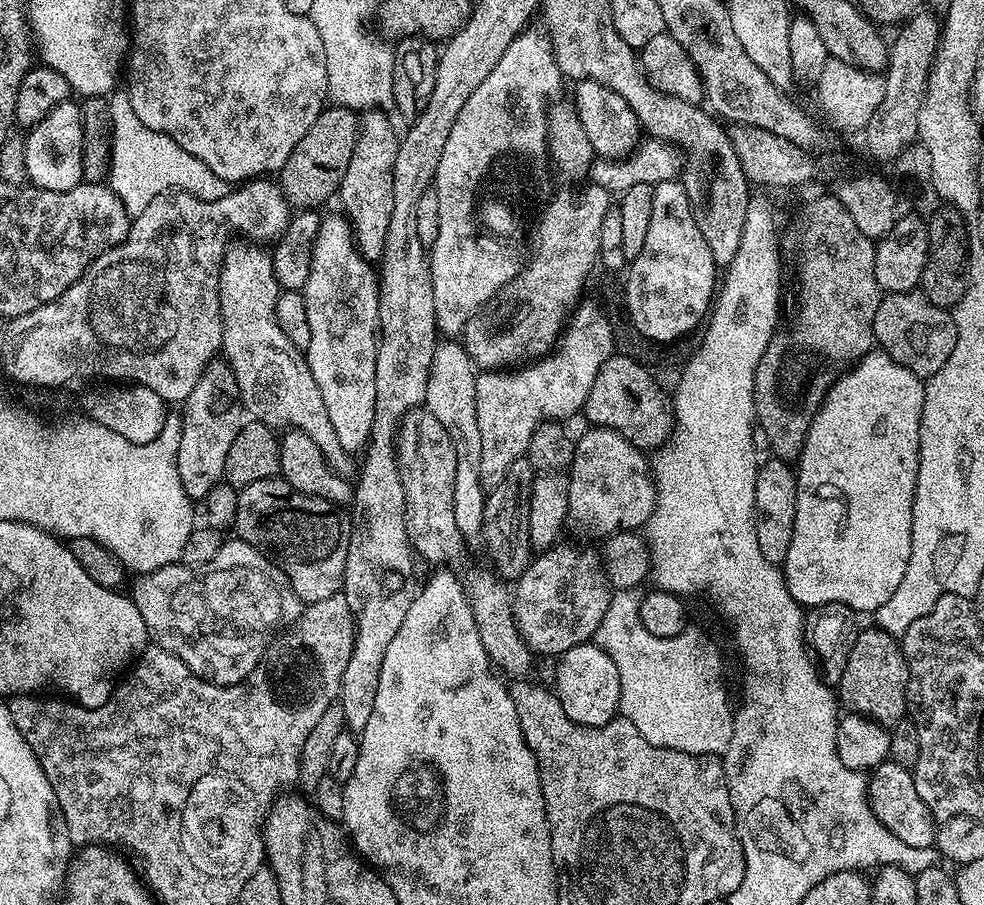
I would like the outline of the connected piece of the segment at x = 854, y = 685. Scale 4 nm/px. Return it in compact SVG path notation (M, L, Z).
M869 626L868 629L857 631L854 650L850 650L846 670L842 670L842 678L838 685L838 700L844 704L849 713L866 716L869 720L885 726L893 726L900 719L905 719L908 711L908 667L904 661L904 649L901 641L895 636L886 634L881 628Z

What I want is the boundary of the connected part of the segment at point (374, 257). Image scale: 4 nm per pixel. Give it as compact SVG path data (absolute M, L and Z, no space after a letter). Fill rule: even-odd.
M368 110L360 116L358 142L354 146L350 166L346 166L338 193L338 201L344 207L341 208L343 215L352 225L356 247L369 262L379 261L383 257L390 218L394 214L394 162L398 158L400 136L388 115L384 110Z

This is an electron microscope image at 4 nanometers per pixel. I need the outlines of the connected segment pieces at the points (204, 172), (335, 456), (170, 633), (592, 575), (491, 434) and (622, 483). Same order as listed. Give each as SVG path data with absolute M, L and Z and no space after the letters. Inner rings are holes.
M113 91L108 105L112 119L112 165L108 167L106 184L120 199L129 217L142 214L142 210L146 210L146 206L150 206L150 202L154 202L154 198L163 192L185 192L206 202L214 202L221 200L230 190L230 185L218 178L206 162L194 158L194 154L186 154L174 138L158 130L150 130L150 126L134 114L127 91Z
M243 238L237 239L235 242L229 243L228 249L224 252L224 261L220 267L220 313L222 314L222 356L229 368L232 369L234 378L238 382L238 390L240 391L240 403L243 404L245 413L251 419L261 420L267 428L273 430L295 430L306 434L306 438L310 438L318 446L318 450L322 450L322 454L326 458L326 462L340 476L345 478L351 477L354 472L354 464L352 468L353 457L344 449L342 444L338 442L338 434L334 434L334 426L330 422L330 414L326 414L326 402L322 402L322 393L318 390L318 382L314 382L314 374L310 374L310 366L308 365L308 357L301 349L294 346L294 342L290 342L290 338L286 338L286 334L282 334L282 326L278 326L278 318L276 317L276 303L281 294L280 283L276 281L276 275L272 272L272 257L267 251L263 252L261 245L256 242L249 242Z
M239 538L231 539L232 540L225 539L223 543L221 543L218 554L214 554L214 558L210 558L210 562L206 562L206 566L188 568L179 562L171 564L170 566L162 566L153 572L145 572L137 575L135 579L133 579L136 581L133 582L132 589L130 589L134 606L138 606L138 614L142 614L142 622L146 622L149 637L154 641L155 647L174 654L195 676L200 676L204 680L210 680L213 684L219 684L221 686L245 683L250 673L258 666L260 659L263 658L266 651L266 641L269 637L279 633L281 630L287 629L289 626L295 625L296 619L300 617L302 611L302 601L294 594L294 590L290 586L290 582L286 578L284 571L281 570L278 565L273 564L268 557L261 554L254 546L242 542Z
M557 543L541 551L528 565L514 584L511 597L512 609L516 615L516 625L522 638L528 643L533 653L559 658L571 647L587 644L593 639L606 614L606 606L612 600L613 589L608 583L605 561L592 548L583 548L580 544Z
M581 302L571 309L570 319L567 321L556 347L552 349L550 354L545 355L543 358L533 359L531 362L525 363L515 370L484 370L477 375L476 405L478 406L478 431L482 433L481 485L483 488L490 490L494 486L498 486L498 482L502 482L502 478L506 478L506 470L510 470L510 466L514 466L514 462L525 455L527 447L530 446L530 438L534 434L534 430L538 430L540 424L545 424L548 420L555 420L557 422L567 421L567 416L572 416L575 412L577 415L583 409L586 398L590 394L590 386L594 386L594 378L598 378L598 370L602 370L602 366L608 361L608 357L613 355L612 338L610 322L606 318L603 307L596 302L593 302L593 304Z
M609 428L587 429L575 437L576 448L566 475L569 480L567 519L592 532L634 532L643 529L656 505L656 482L650 460L622 434Z

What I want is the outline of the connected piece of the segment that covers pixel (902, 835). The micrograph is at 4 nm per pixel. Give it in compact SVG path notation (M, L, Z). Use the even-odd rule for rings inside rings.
M889 758L884 763L873 768L867 777L868 805L872 807L872 813L898 838L898 842L906 842L906 846L914 846L921 850L933 847L936 838L937 821L932 811L918 798L918 786L914 786L912 768L909 765L895 764L895 759Z

